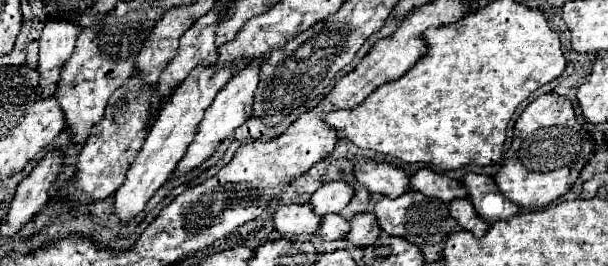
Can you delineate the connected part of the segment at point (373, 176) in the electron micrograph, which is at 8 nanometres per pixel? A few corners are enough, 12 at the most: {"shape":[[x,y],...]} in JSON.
{"shape":[[361,160],[353,174],[369,192],[397,198],[409,176],[395,164]]}

